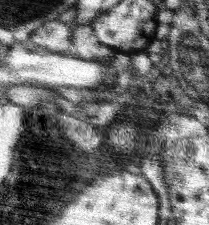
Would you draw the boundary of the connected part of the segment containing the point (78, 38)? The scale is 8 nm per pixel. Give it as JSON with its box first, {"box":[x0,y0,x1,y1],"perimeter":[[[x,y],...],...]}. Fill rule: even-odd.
{"box":[72,24,118,60],"perimeter":[[[77,24],[72,33],[72,53],[85,60],[96,60],[97,58],[116,58],[118,52],[113,47],[107,46],[97,40],[90,24]]]}

